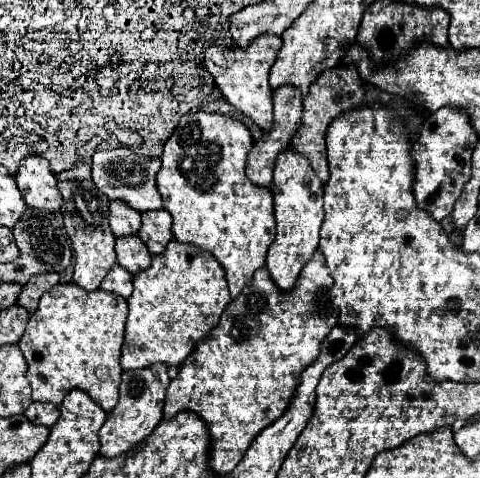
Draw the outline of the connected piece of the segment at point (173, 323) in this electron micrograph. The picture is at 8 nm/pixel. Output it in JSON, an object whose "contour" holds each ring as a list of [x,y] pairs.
{"contour":[[[175,239],[161,255],[153,257],[151,267],[137,277],[121,265],[115,265],[103,279],[101,289],[121,295],[129,303],[125,343],[121,351],[121,367],[125,371],[145,369],[153,363],[179,367],[185,357],[191,355],[195,345],[219,325],[221,313],[231,303],[225,271],[217,259],[195,245],[185,245]]]}

